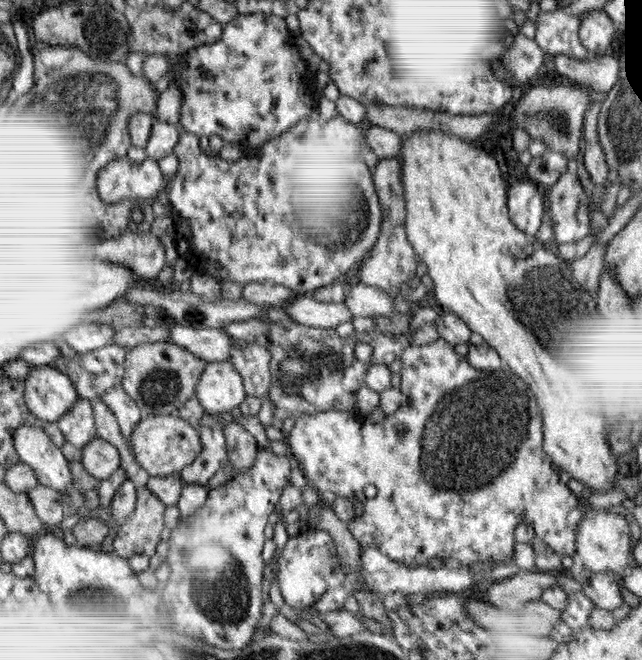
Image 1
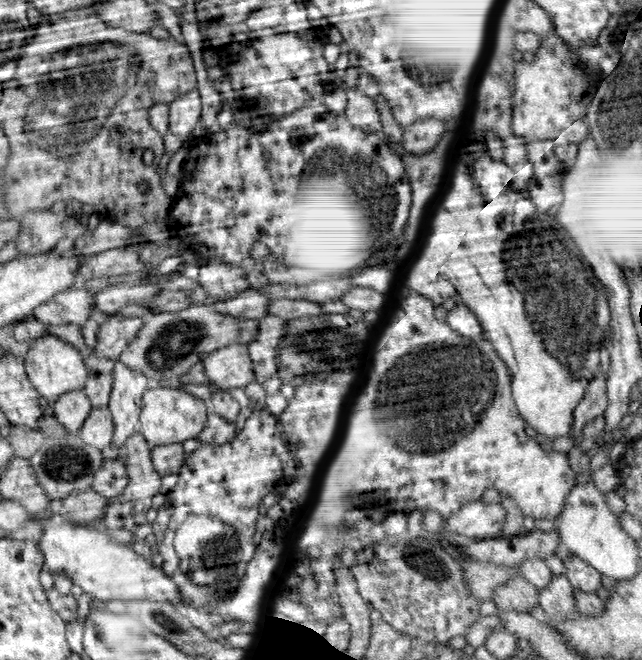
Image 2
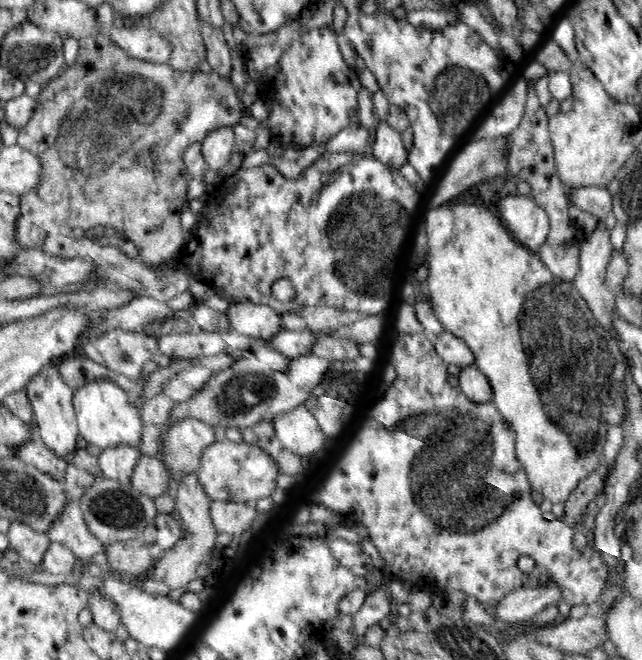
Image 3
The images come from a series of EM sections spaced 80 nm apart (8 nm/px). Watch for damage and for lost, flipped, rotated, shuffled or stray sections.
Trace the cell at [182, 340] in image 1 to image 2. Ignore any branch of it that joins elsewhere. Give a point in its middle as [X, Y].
[251, 305]

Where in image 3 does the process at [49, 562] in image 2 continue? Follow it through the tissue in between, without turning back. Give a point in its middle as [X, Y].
[280, 629]

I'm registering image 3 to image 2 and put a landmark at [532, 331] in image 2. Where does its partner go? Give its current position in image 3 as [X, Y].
[537, 395]

